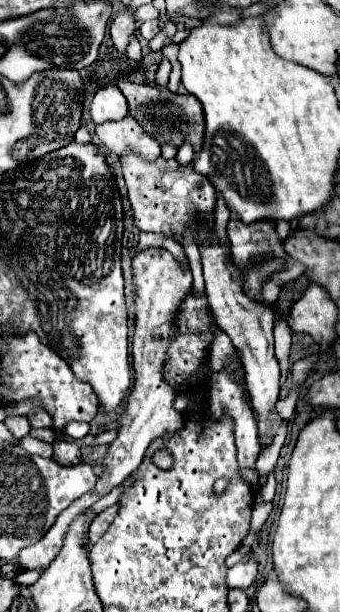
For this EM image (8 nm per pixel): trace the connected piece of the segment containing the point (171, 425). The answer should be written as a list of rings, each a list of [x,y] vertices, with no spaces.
[[[144,248],[142,252],[138,252],[132,260],[132,270],[134,270],[134,292],[136,292],[136,330],[134,330],[134,338],[132,338],[132,360],[134,360],[134,386],[128,394],[128,400],[126,400],[126,410],[124,414],[120,416],[118,420],[118,436],[116,440],[110,442],[108,446],[108,452],[104,456],[104,470],[96,482],[96,486],[86,492],[82,498],[74,500],[54,522],[54,526],[46,532],[46,536],[42,538],[42,542],[36,542],[34,546],[30,548],[24,548],[20,554],[18,554],[18,564],[22,570],[36,570],[36,568],[42,568],[42,566],[48,566],[60,552],[62,548],[62,542],[64,542],[64,536],[70,528],[70,524],[74,522],[74,518],[78,514],[82,514],[84,510],[88,510],[98,498],[102,498],[104,494],[108,494],[112,488],[120,486],[142,462],[144,458],[144,452],[146,448],[150,446],[150,442],[156,438],[156,436],[164,436],[164,434],[174,434],[178,432],[182,426],[184,426],[184,416],[180,412],[176,412],[172,408],[172,402],[174,398],[180,394],[182,388],[174,388],[174,386],[168,386],[162,378],[162,370],[164,370],[164,364],[166,364],[166,350],[168,350],[168,342],[172,340],[172,336],[168,336],[168,332],[174,332],[174,318],[176,318],[176,310],[184,298],[184,294],[190,292],[192,288],[192,272],[190,272],[190,264],[188,262],[178,262],[168,250],[164,248]]]

